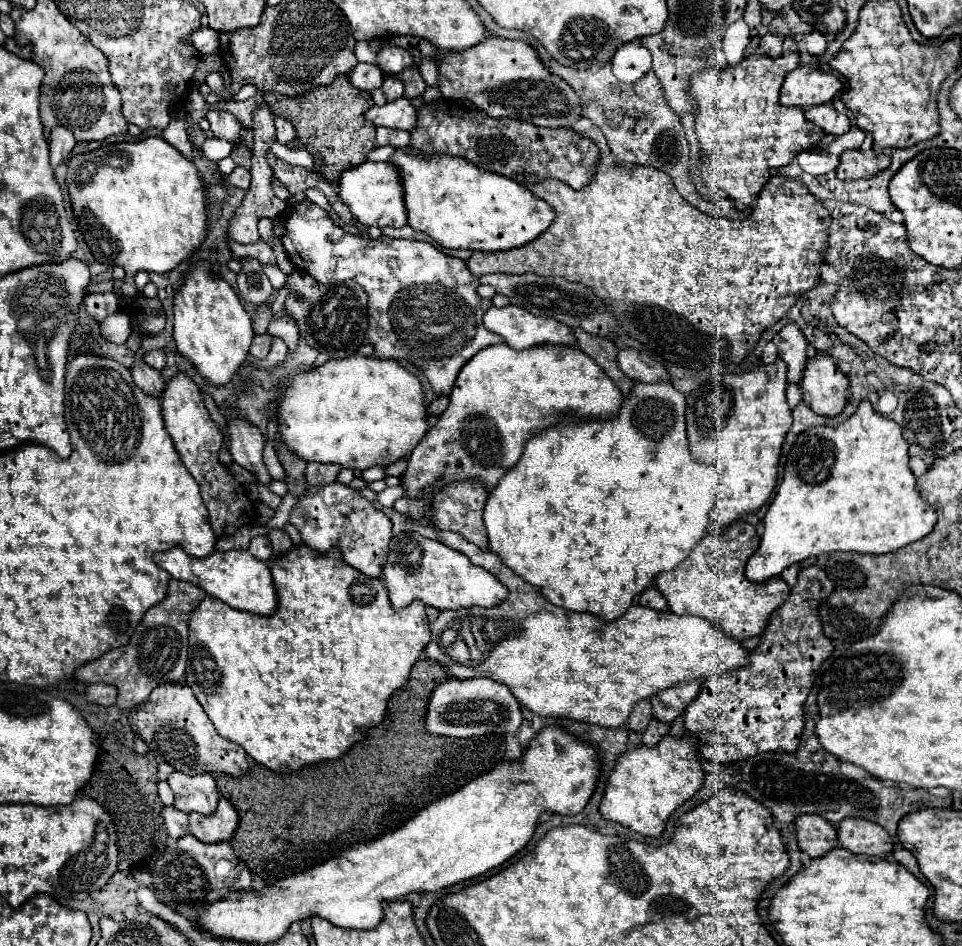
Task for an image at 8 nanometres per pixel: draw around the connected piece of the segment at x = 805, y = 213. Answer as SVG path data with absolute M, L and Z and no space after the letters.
M602 162L596 164L596 174L592 178L592 182L588 186L584 186L582 190L572 190L568 184L560 182L558 178L546 178L542 182L528 182L526 188L546 200L554 212L556 218L554 222L548 226L548 230L544 234L540 234L534 242L528 242L522 248L512 248L506 252L472 252L470 260L468 260L468 268L472 270L472 274L494 274L494 272L506 272L506 274L540 274L540 276L560 276L566 278L570 282L578 282L584 284L586 288L590 288L592 292L598 294L598 298L602 298L602 304L608 306L614 314L614 318L620 322L620 328L634 340L642 342L646 348L656 350L656 354L668 362L680 364L684 368L694 368L694 370L702 370L702 368L712 368L718 364L738 364L742 362L742 358L752 350L754 342L758 340L758 336L770 328L776 320L780 320L790 306L796 302L796 294L802 294L806 290L810 290L818 280L820 280L820 264L822 262L822 250L824 246L828 246L828 210L816 200L814 194L808 192L808 188L792 178L782 178L782 176L772 176L764 188L760 190L758 198L756 198L756 206L752 208L750 216L744 222L738 220L730 220L730 218L714 218L708 214L702 214L698 208L690 206L674 188L672 180L660 172L658 168L652 166L638 166L638 164L614 164L614 166L604 166Z

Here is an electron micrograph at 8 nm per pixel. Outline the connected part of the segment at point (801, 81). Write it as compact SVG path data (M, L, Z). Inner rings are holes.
M800 66L794 68L786 78L780 88L780 102L784 106L816 106L830 102L836 92L844 88L844 82L830 74L822 72L812 66Z

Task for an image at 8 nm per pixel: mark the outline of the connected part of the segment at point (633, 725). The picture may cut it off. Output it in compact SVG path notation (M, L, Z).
M644 698L640 702L636 702L630 718L628 718L628 728L636 730L636 732L644 732L644 726L650 722L652 718L652 708L650 708L650 700Z

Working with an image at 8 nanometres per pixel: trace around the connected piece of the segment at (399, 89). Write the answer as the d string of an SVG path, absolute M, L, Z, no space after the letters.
M386 76L384 78L384 84L382 84L382 90L384 90L384 96L388 102L394 102L398 98L404 96L404 82L398 80L398 78L392 78L392 76Z

